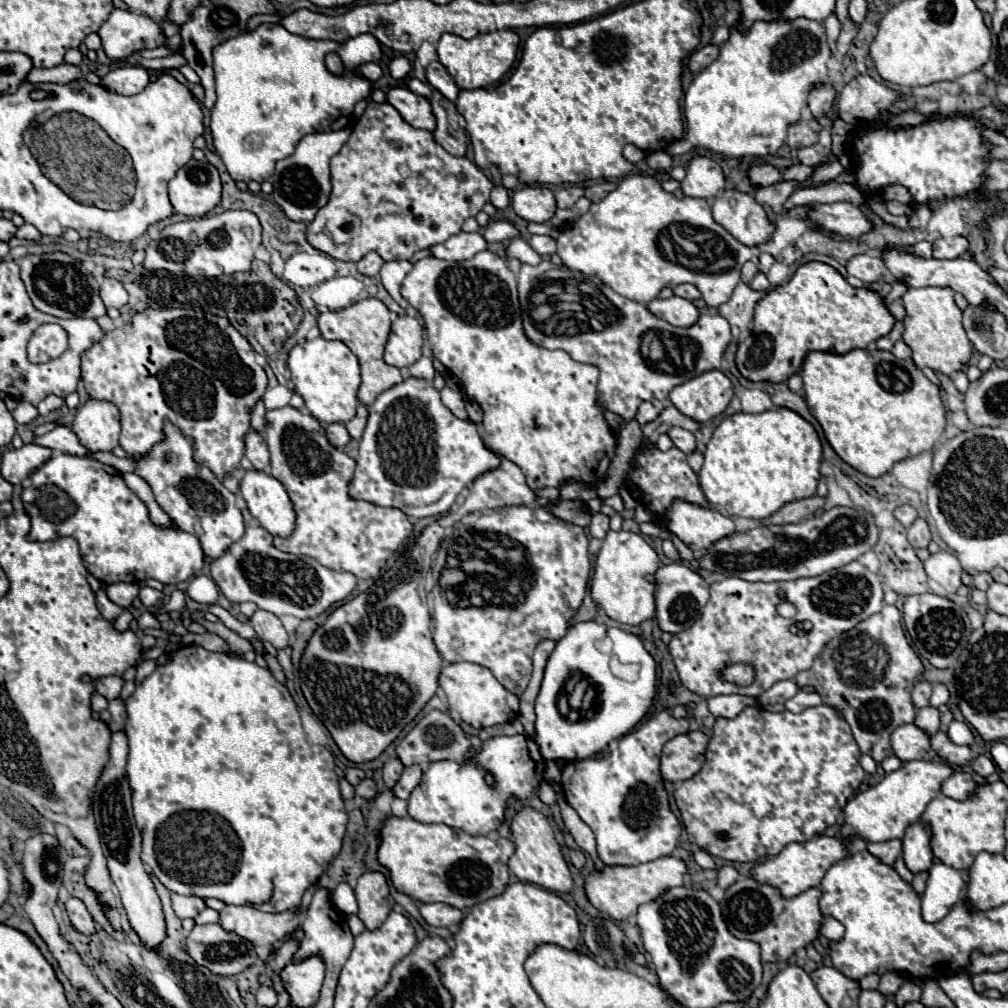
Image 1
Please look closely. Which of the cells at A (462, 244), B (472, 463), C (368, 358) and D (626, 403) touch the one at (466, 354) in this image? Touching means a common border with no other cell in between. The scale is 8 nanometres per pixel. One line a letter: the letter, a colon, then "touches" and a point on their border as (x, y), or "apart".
A: touches (458, 261)
B: touches (485, 444)
C: apart
D: touches (556, 349)

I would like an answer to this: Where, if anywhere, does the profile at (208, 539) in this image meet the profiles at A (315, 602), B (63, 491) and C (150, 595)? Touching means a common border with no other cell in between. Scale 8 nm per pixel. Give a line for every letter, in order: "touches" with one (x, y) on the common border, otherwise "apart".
A: touches (231, 544)
B: touches (194, 536)
C: apart

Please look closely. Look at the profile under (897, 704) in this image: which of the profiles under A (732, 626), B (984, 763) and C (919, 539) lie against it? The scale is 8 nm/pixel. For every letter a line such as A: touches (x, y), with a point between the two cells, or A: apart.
A: touches (837, 636)
B: apart
C: apart

